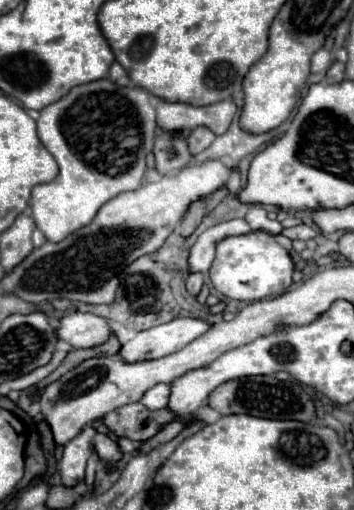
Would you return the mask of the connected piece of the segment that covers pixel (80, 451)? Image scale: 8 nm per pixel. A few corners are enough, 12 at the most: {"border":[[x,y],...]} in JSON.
{"border":[[86,426],[64,448],[58,464],[62,484],[84,480],[90,442],[96,430]]}

